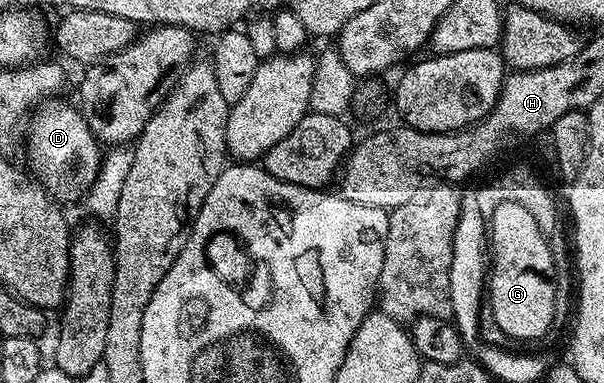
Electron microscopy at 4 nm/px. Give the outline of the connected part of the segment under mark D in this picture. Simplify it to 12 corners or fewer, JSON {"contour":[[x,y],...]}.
{"contour":[[38,106],[30,170],[56,203],[97,181],[101,147],[80,108]]}

